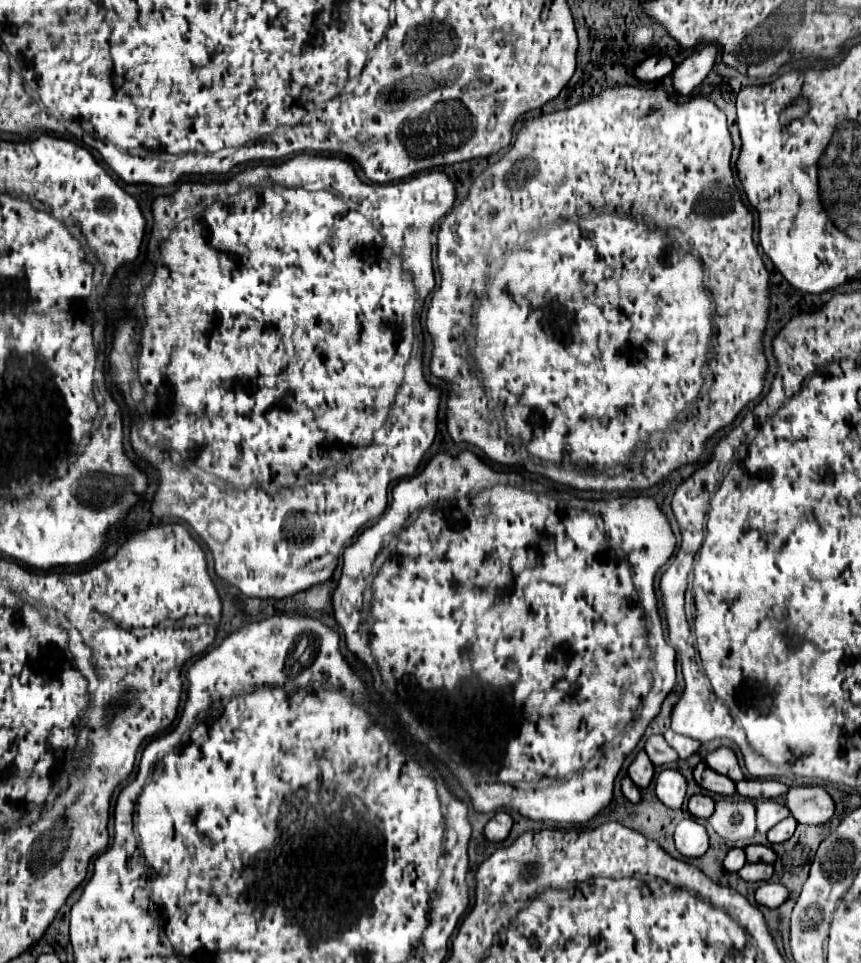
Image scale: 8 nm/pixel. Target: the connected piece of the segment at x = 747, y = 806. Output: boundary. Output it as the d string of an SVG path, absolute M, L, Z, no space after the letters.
M721 798L715 802L715 814L709 822L725 840L747 840L755 834L755 804L751 800L733 802Z

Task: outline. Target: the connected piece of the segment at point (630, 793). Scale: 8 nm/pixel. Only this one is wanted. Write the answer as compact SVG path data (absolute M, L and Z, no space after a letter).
M629 778L623 780L623 794L625 794L625 798L627 798L629 802L633 802L633 804L637 804L637 802L641 800L641 792L639 792L639 788L637 788Z

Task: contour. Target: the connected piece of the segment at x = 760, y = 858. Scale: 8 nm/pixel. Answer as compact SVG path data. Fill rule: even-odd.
M749 844L745 848L747 854L747 862L767 862L773 864L775 862L775 852L769 846L761 846L761 844Z

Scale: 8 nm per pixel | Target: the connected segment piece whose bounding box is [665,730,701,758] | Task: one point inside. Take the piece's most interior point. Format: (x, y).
(684, 746)

